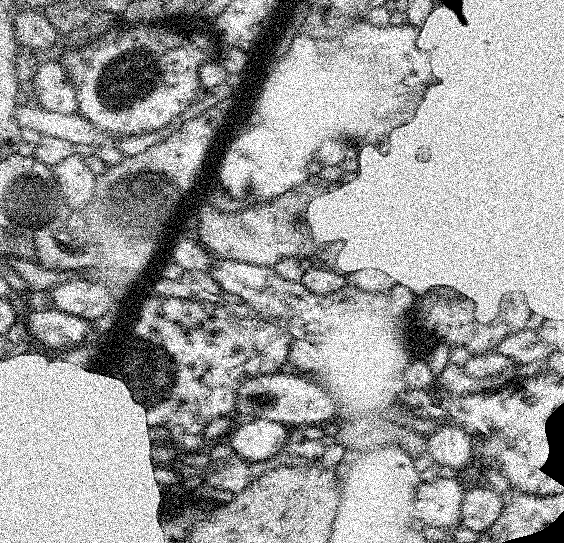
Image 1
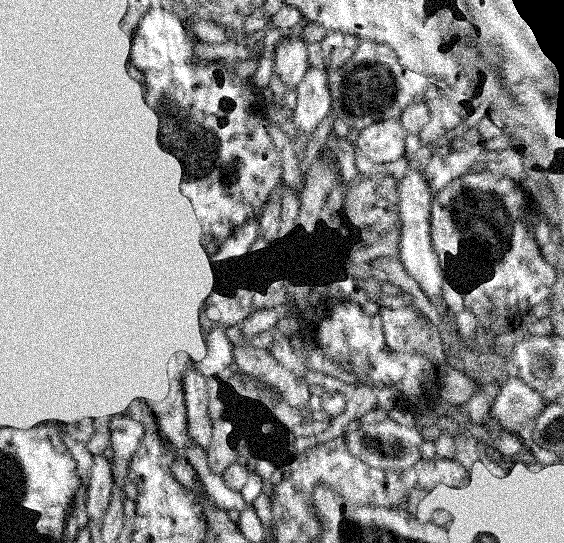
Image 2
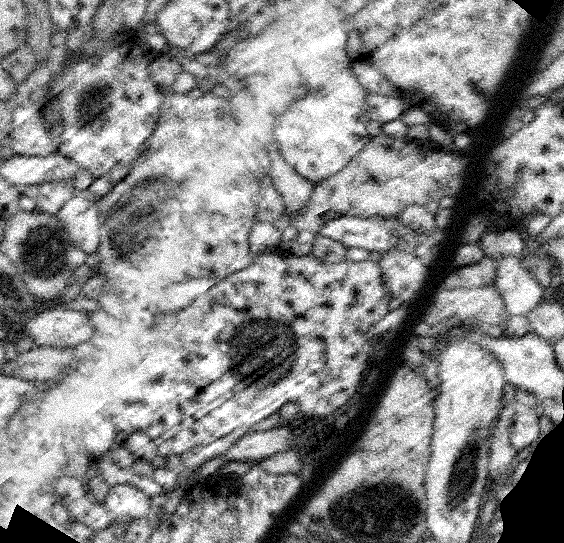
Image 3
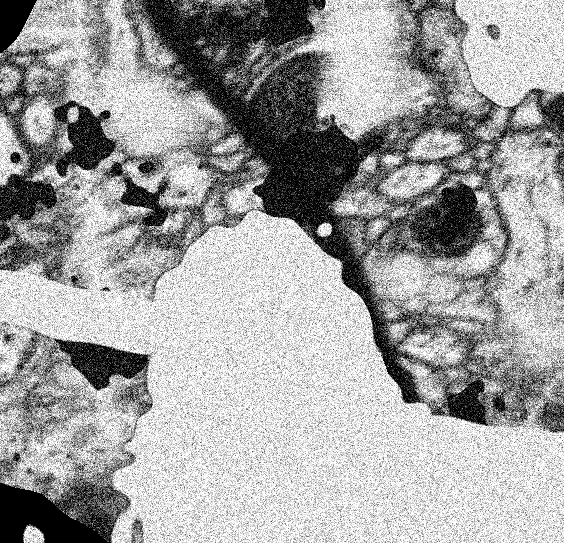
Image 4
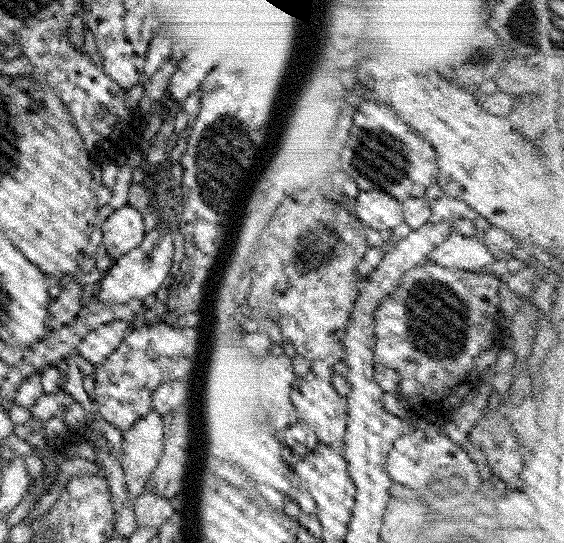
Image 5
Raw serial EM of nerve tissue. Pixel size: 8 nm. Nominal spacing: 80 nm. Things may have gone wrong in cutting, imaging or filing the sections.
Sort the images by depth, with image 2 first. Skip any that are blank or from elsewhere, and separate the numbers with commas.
2, 4, 5, 1, 3

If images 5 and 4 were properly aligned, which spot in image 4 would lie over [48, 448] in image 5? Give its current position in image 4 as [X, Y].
[25, 231]

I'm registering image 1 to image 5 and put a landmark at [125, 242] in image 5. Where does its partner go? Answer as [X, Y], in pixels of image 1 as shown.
[265, 426]

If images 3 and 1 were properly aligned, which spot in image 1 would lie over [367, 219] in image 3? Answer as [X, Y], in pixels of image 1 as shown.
[243, 265]

